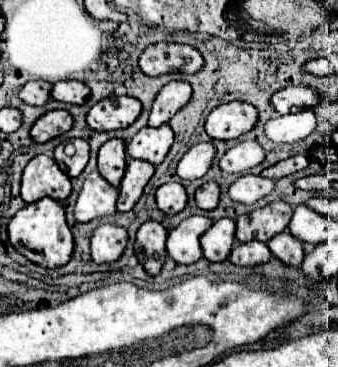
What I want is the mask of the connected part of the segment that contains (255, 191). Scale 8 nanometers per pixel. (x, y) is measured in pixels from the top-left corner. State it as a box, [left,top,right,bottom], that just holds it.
[229,174,275,204]

